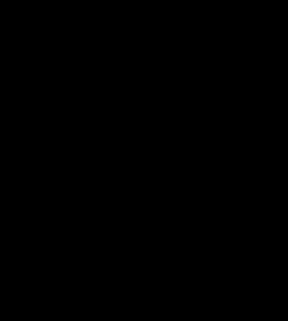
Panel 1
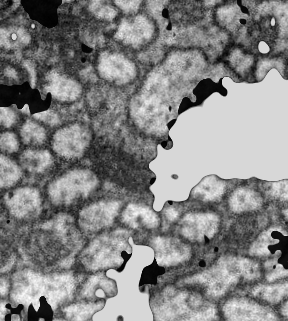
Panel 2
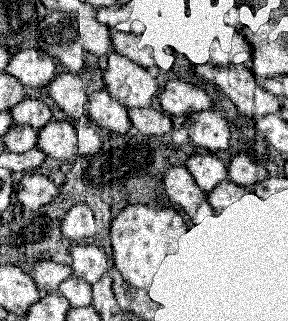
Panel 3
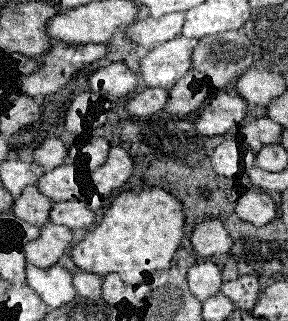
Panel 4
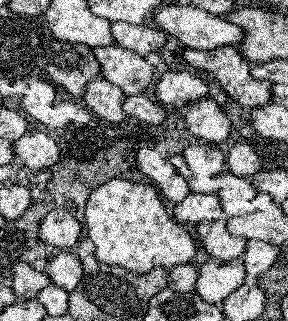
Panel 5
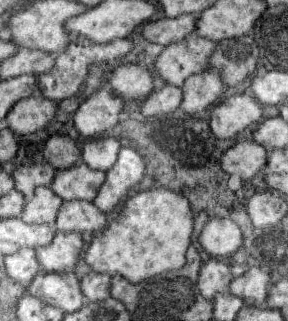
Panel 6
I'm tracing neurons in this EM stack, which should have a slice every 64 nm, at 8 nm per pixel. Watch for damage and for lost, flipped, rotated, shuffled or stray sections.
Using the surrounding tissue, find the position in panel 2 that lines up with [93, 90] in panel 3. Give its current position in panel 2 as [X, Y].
[70, 231]

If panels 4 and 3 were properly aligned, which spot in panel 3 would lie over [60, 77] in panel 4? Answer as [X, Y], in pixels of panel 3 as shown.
[228, 95]

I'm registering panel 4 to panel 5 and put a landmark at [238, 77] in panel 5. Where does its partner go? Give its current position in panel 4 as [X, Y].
[62, 69]

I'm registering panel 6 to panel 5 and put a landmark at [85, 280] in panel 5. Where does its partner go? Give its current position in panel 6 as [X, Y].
[189, 288]

